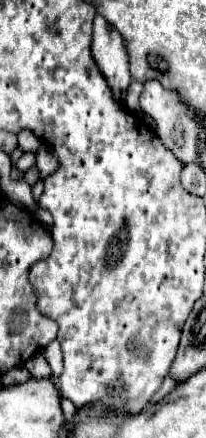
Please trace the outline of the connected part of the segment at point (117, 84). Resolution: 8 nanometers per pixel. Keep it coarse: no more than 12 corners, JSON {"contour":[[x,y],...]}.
{"contour":[[93,20],[91,53],[123,102],[131,82],[119,32]]}

